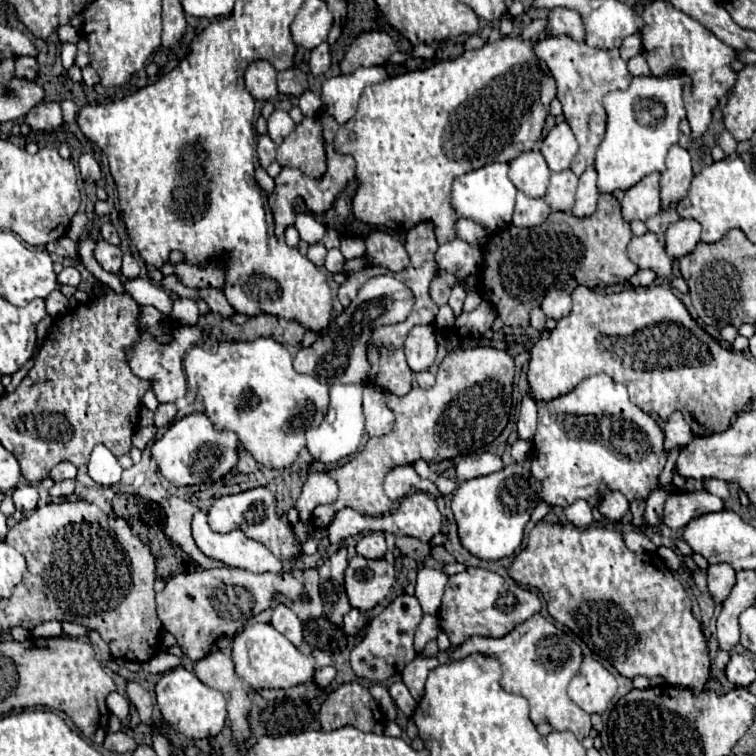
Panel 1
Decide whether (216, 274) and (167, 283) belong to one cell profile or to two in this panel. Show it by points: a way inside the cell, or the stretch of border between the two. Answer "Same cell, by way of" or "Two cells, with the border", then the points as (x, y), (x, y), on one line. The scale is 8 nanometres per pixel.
Two cells, with the border (174, 274), (176, 275), (176, 278), (178, 278), (178, 280), (180, 280), (180, 282), (184, 284), (184, 286), (198, 289)

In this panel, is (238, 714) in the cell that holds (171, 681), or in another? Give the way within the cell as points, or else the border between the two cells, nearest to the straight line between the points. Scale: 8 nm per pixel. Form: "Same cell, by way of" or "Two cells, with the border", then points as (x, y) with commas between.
Two cells, with the border (191, 668), (194, 674), (206, 686), (219, 690), (224, 695), (227, 708), (227, 725)

